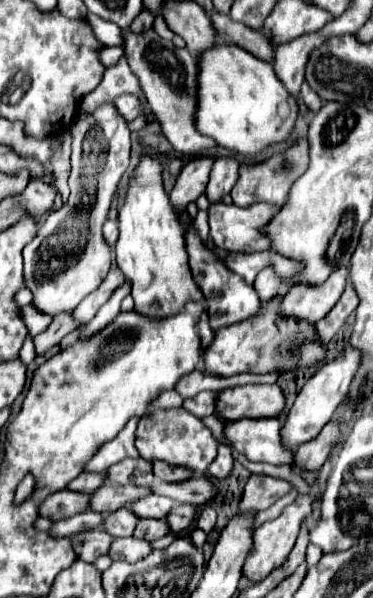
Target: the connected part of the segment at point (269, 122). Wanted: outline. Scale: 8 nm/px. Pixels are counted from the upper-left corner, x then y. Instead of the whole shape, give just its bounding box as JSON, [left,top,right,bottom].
[195,44,299,156]

